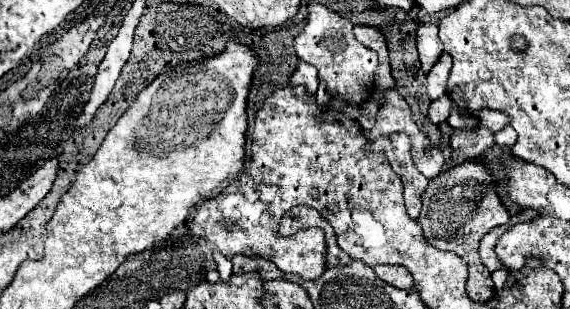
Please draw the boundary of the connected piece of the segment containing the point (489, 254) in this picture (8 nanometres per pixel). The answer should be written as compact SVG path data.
M503 226L501 228L493 228L487 236L483 236L481 244L479 244L479 256L481 256L481 262L485 264L485 268L489 268L491 272L503 268L501 266L501 260L497 260L497 254L495 254L495 242L497 238L503 234Z

